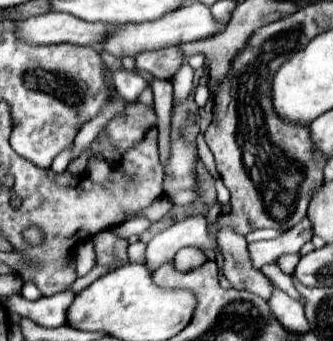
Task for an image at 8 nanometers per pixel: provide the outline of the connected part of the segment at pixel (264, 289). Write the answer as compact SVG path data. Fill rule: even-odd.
M219 226L217 244L225 258L223 274L231 282L231 286L235 290L247 290L251 294L259 294L261 298L269 300L271 282L261 270L255 270L251 266L245 238L235 234L229 226Z

